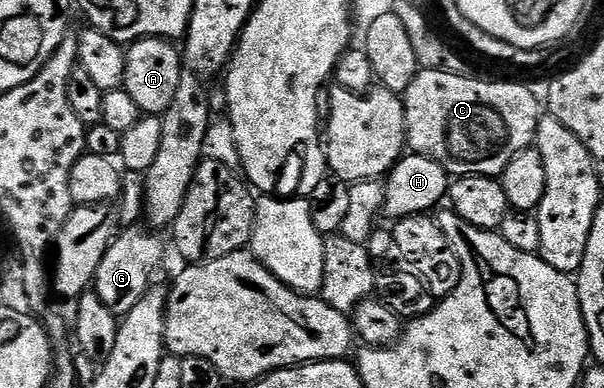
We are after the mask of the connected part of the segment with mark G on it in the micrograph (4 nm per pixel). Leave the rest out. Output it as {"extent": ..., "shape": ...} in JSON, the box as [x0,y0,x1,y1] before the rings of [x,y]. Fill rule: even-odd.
{"extent":[92,228,165,316],"shape":[[[145,228],[139,229],[122,229],[110,241],[92,284],[92,289],[99,300],[103,300],[103,305],[111,308],[111,312],[118,316],[131,312],[131,308],[135,308],[135,304],[143,298],[154,283],[153,273],[160,268],[161,257],[165,254],[165,246],[157,239],[160,237],[156,233]]]}

